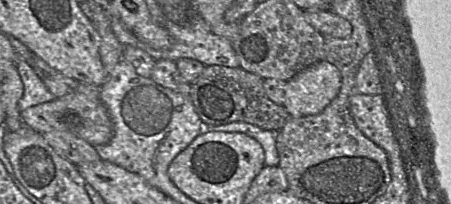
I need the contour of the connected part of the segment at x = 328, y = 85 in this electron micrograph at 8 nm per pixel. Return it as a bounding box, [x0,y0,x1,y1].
[283,61,341,117]

